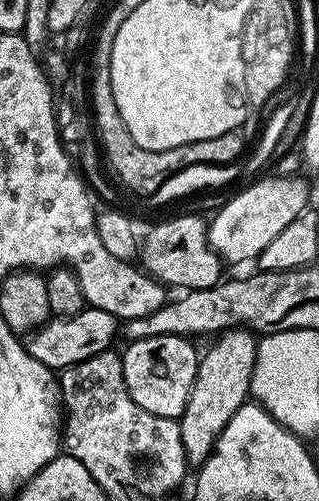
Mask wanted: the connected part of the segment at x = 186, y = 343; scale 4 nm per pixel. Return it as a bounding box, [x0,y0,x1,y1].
[121,334,201,420]

